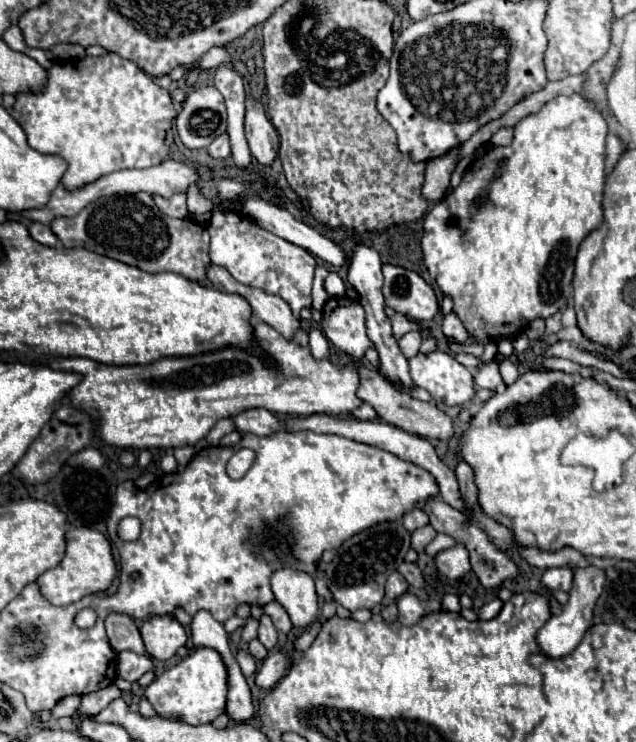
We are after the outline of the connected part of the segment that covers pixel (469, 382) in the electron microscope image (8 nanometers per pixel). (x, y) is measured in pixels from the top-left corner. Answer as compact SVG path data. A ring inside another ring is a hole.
M418 353L408 363L414 385L426 389L436 403L464 405L476 395L472 373L450 353Z

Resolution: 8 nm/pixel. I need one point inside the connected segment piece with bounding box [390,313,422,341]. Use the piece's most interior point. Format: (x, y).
(401, 324)

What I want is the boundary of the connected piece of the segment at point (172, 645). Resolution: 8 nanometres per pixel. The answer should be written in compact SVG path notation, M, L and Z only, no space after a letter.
M156 615L146 619L140 627L140 635L146 651L160 661L170 659L188 639L184 627L172 615Z

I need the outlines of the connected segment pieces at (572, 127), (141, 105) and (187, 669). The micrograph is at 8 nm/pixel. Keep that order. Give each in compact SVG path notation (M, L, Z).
M574 93L568 97L556 97L548 101L538 113L528 115L514 127L514 141L508 147L494 147L492 151L486 151L482 157L478 157L470 171L462 177L462 183L452 189L440 203L436 203L426 219L424 219L424 237L422 237L422 253L424 253L424 265L430 273L430 277L436 281L436 285L442 289L444 295L448 295L454 301L454 313L464 323L470 337L482 341L484 345L500 339L516 339L520 335L520 327L530 325L534 319L546 319L560 311L560 307L566 305L566 299L570 297L570 283L574 273L574 259L578 253L580 243L588 233L600 227L602 223L602 197L604 197L604 143L608 135L608 125L602 119L602 115L594 109L590 101L586 101L582 95Z
M106 53L100 57L56 61L46 71L46 85L40 91L16 95L12 117L24 129L32 149L54 153L68 161L68 171L62 177L64 187L80 187L80 183L92 183L92 179L118 169L144 169L162 163L170 153L168 135L172 133L176 109L168 89L158 87L134 61L116 53Z
M208 647L196 649L178 665L166 669L160 677L156 677L144 691L146 699L152 703L158 715L180 717L190 725L212 723L226 709L226 693L228 693L228 673L220 653Z

